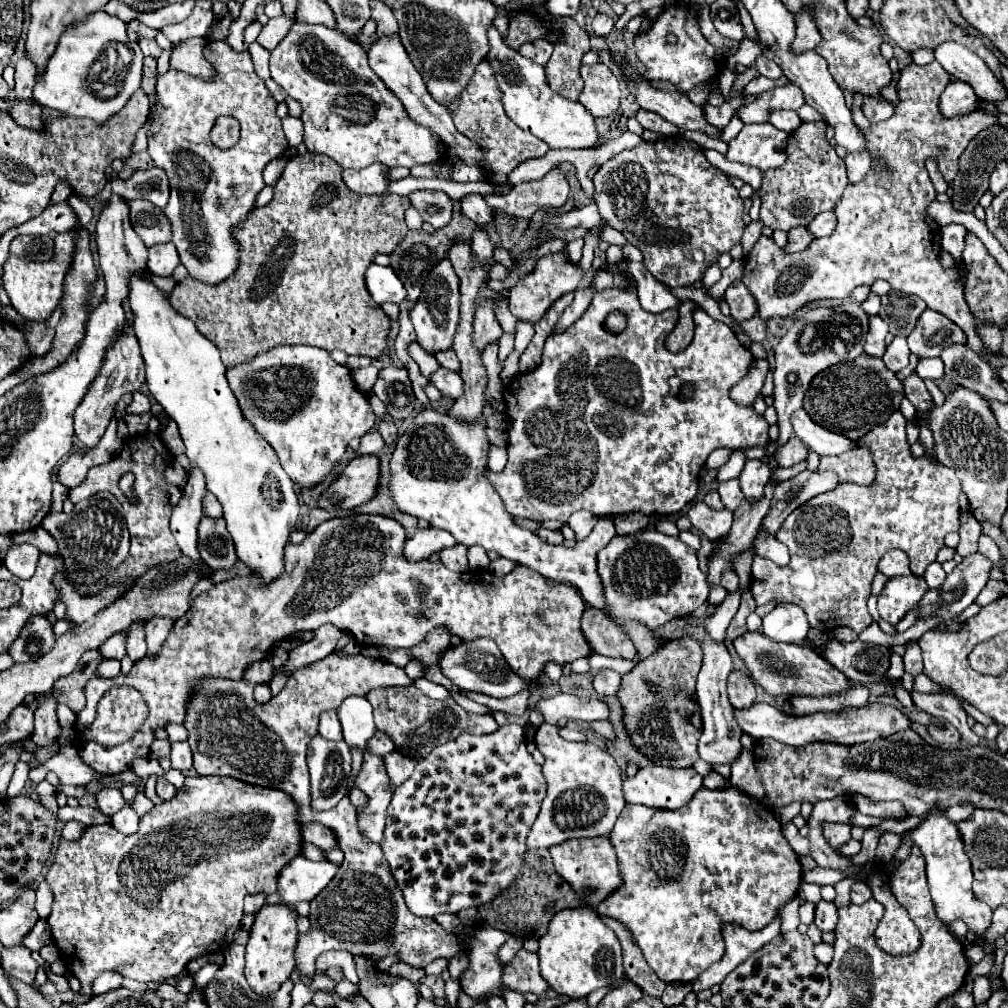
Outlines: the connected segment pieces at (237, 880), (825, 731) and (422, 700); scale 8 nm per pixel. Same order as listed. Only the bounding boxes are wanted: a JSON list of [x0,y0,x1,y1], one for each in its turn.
[[46,776,302,996],[734,702,910,746],[366,686,498,758]]

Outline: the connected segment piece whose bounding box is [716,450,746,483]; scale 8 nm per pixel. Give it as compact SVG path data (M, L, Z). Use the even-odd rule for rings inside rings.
M732 451L728 462L718 469L716 480L721 483L724 481L738 478L744 468L745 462L746 456L743 451Z

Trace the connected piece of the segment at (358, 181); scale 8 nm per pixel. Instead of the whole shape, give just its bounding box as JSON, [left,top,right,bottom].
[342,164,388,194]

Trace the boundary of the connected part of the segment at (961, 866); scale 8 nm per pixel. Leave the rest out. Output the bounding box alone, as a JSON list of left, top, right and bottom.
[912,812,996,954]

